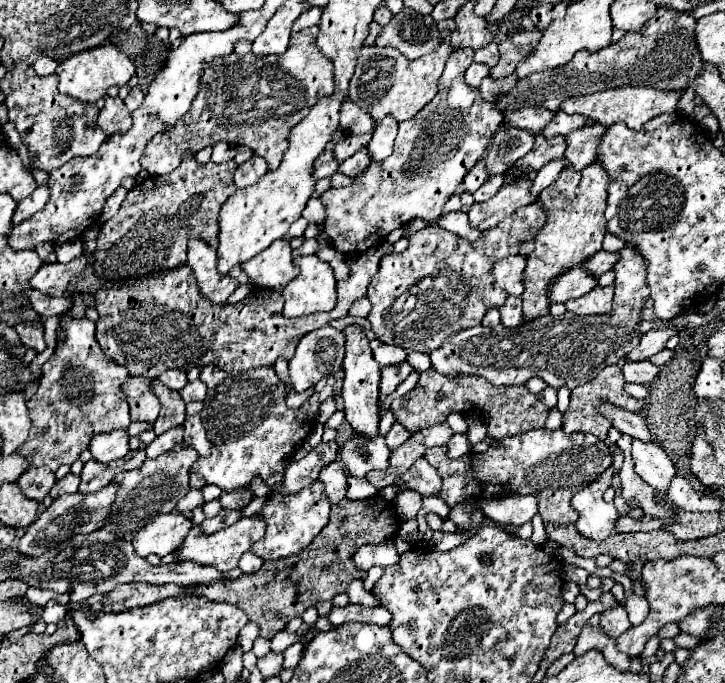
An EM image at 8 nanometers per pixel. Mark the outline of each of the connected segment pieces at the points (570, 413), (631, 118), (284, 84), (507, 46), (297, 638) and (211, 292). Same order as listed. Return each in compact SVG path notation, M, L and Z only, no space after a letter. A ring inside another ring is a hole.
M608 366L604 368L594 380L590 380L588 384L580 386L580 388L574 388L572 390L572 400L570 400L570 408L562 414L562 430L564 432L590 432L594 434L598 440L606 440L608 438L608 430L612 428L612 422L610 420L604 420L604 416L600 416L600 402L610 402L628 412L642 412L644 410L644 402L642 400L636 400L632 396L628 396L624 392L624 376L620 372L620 366Z
M612 88L612 90L604 90L604 92L596 92L590 96L574 96L568 100L560 102L560 110L566 114L582 114L586 118L592 118L598 124L610 126L614 122L626 122L628 128L632 130L640 130L644 122L648 122L650 118L670 112L676 112L676 102L680 100L680 92L660 92L654 88Z
M316 26L304 28L296 36L290 38L288 50L282 56L226 56L224 60L214 60L208 64L200 76L200 90L192 108L182 116L182 120L168 132L156 134L142 154L142 168L148 170L152 176L170 174L180 166L182 154L190 152L196 154L206 146L214 146L218 142L228 142L232 146L248 146L254 154L262 156L268 162L268 168L274 170L282 162L282 154L288 146L286 136L288 132L310 112L318 98L330 96L332 90L332 62L316 48Z
M540 28L518 30L512 36L508 36L504 42L500 42L498 44L500 62L498 62L496 68L492 68L490 76L492 78L502 78L502 76L514 74L518 62L526 60L536 50L536 44L540 42L540 36L542 36Z
M280 630L274 638L272 638L272 652L284 652L288 646L296 644L296 642L302 642L304 636L300 634L292 634L292 632L286 632L286 630Z
M190 240L188 242L188 266L194 270L198 286L202 290L202 294L214 302L214 304L226 304L228 296L240 286L236 280L232 280L230 276L220 276L218 268L216 268L216 250L208 248L208 244L204 244L204 240Z

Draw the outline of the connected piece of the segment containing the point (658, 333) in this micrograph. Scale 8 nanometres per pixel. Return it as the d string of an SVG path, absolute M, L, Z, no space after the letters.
M670 326L670 328L658 328L658 330L650 330L650 332L646 332L646 334L642 336L640 344L628 354L626 360L638 362L638 360L646 360L646 358L650 358L652 354L664 350L666 342L668 342L672 336L676 336L676 334L680 334L680 328L676 328L676 326Z

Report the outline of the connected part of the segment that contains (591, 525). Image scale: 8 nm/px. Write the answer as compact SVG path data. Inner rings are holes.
M614 466L606 468L596 482L592 482L588 488L584 488L572 498L572 506L580 512L576 528L580 530L582 536L590 540L606 540L610 534L616 532L618 522L616 506L602 498L606 488L610 488L612 476Z

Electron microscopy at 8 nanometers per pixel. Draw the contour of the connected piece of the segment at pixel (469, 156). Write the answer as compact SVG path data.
M470 48L454 50L442 72L436 100L424 106L416 114L416 118L400 124L394 152L382 162L372 162L370 168L366 168L364 176L356 180L352 186L340 188L340 190L330 188L326 194L322 194L320 200L326 206L324 232L328 234L328 238L332 240L338 252L344 252L344 254L364 252L372 244L384 240L392 230L402 228L414 218L424 218L430 222L436 220L442 214L442 206L448 202L448 198L456 194L456 188L462 184L466 172L486 154L488 146L492 144L492 136L498 132L504 116L500 116L500 112L492 108L492 102L486 102L480 96L478 88L472 88L466 84L464 72L472 64L472 60L474 60L474 50Z

